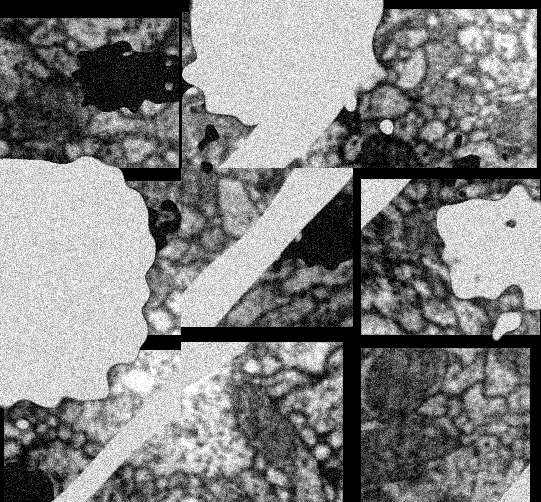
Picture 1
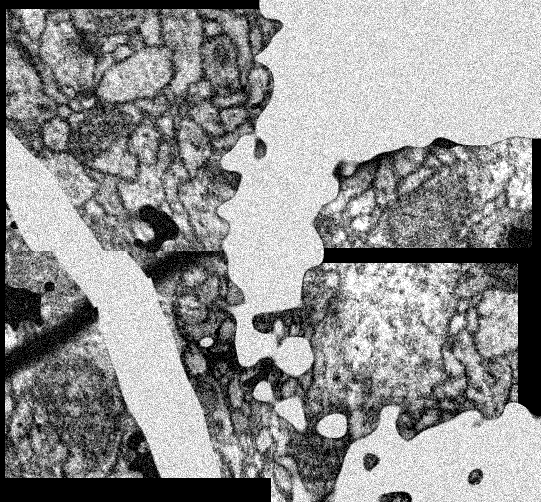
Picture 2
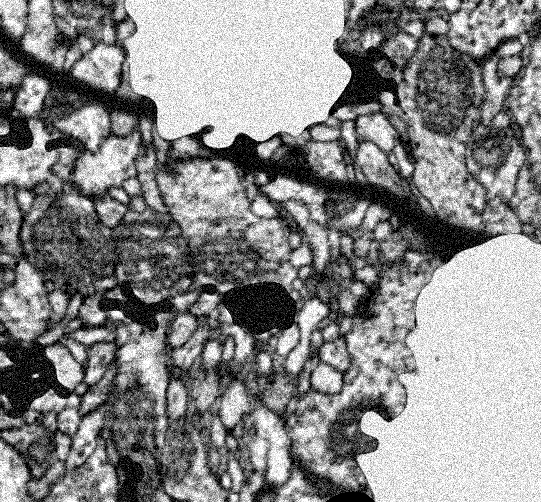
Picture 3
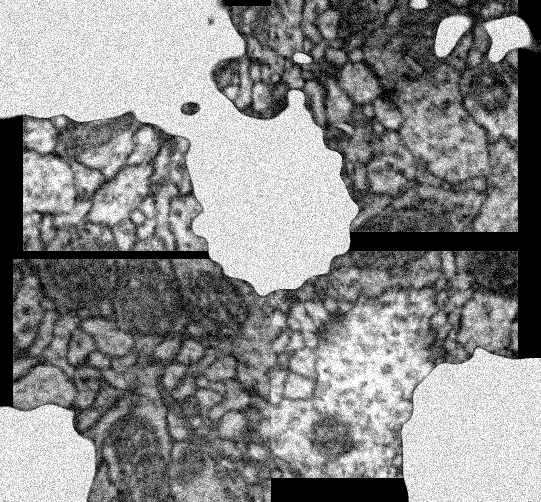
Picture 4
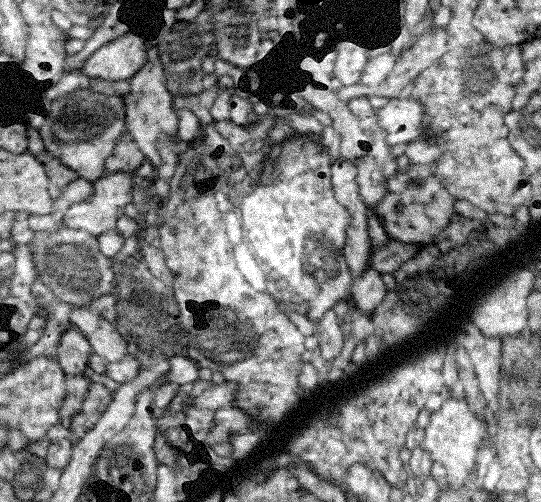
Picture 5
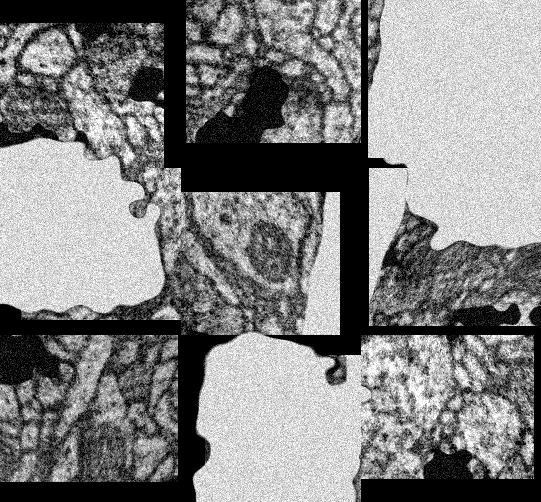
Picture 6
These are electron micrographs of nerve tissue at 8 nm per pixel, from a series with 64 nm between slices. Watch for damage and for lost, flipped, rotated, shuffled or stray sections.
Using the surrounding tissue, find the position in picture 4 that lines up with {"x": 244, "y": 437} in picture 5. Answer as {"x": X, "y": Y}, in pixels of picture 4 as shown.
{"x": 245, "y": 416}

